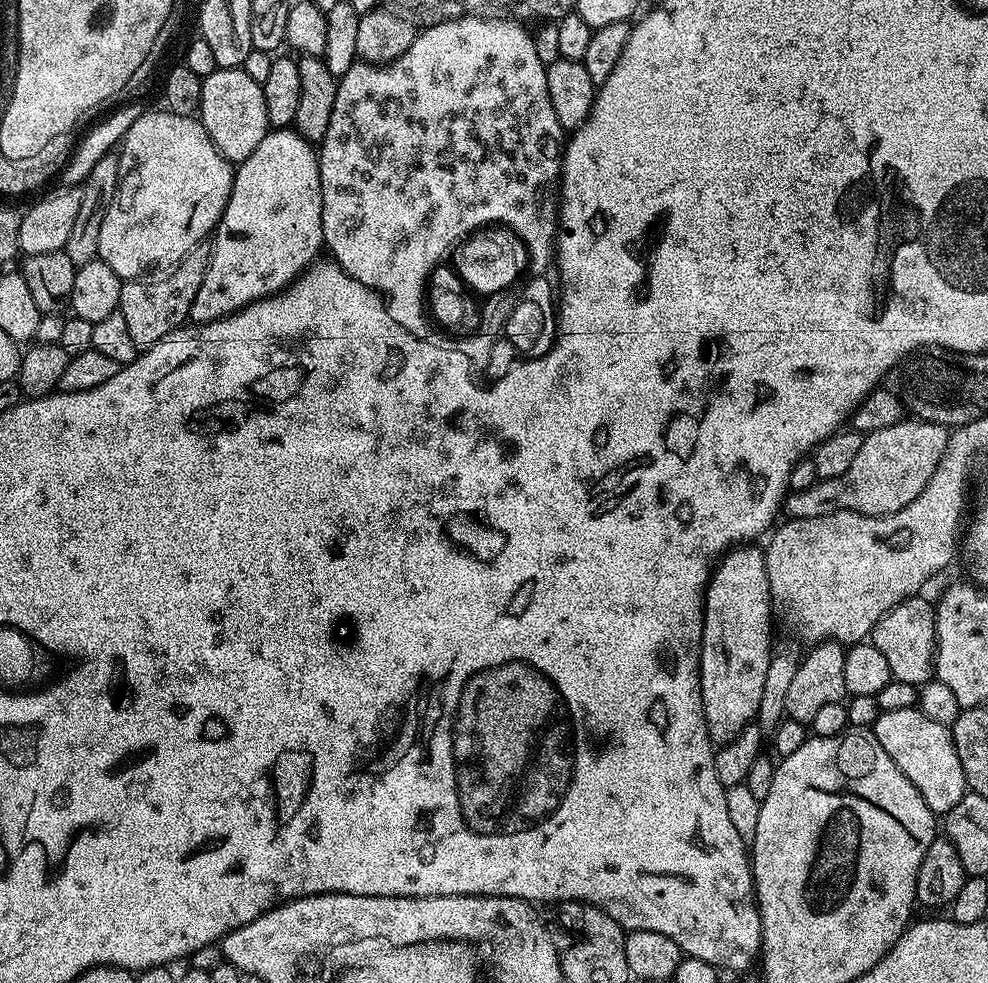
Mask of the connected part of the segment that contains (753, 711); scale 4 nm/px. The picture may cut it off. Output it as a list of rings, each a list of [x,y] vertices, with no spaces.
[[[736,546],[724,553],[715,565],[714,571],[708,577],[708,587],[704,589],[704,625],[702,626],[702,642],[700,643],[700,693],[702,694],[702,706],[708,733],[713,745],[728,744],[750,723],[757,719],[760,703],[762,702],[762,690],[766,683],[766,669],[770,667],[770,658],[774,647],[774,635],[772,636],[772,604],[774,597],[770,590],[770,578],[766,574],[766,558],[763,551],[756,546]]]

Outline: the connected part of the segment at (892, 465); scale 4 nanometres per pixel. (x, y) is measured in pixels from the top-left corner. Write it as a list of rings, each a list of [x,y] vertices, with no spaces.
[[[901,418],[894,426],[886,426],[886,430],[867,433],[862,450],[858,450],[846,474],[817,480],[814,486],[806,486],[806,490],[789,491],[784,498],[783,511],[788,511],[787,515],[794,520],[835,512],[857,512],[867,516],[894,514],[910,506],[910,502],[926,490],[926,482],[930,482],[934,470],[938,470],[938,462],[942,462],[949,435],[945,425],[915,418]]]

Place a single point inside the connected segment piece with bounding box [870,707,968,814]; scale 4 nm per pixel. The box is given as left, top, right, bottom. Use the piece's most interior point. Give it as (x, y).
(924, 751)

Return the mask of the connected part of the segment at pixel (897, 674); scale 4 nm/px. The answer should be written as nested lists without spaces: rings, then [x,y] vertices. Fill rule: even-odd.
[[[924,594],[903,600],[878,618],[870,643],[878,646],[879,652],[886,657],[893,680],[919,686],[933,679],[936,662],[936,609],[933,601],[928,601]]]

